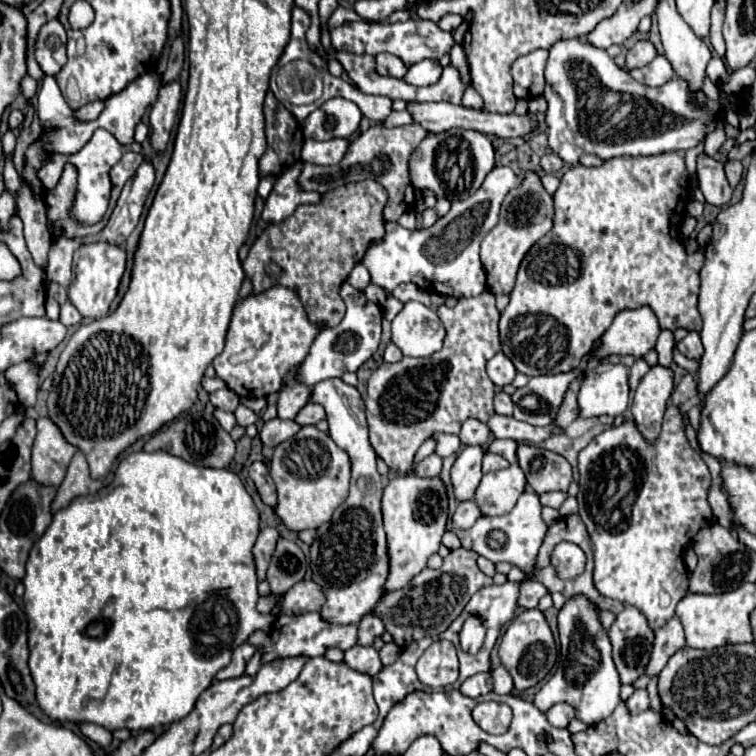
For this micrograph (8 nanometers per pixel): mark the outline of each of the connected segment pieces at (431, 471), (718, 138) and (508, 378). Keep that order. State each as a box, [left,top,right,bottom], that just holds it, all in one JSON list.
[[415,454,441,476],[703,128,725,156],[487,352,517,388]]

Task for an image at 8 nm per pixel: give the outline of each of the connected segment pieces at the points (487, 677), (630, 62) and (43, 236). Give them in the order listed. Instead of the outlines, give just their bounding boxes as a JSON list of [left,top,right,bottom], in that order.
[[459,674,493,698],[625,40,657,70],[17,184,51,272]]

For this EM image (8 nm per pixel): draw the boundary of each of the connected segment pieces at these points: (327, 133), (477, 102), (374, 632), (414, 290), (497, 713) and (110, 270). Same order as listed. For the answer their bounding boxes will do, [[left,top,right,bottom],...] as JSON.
[[305,98,361,140],[463,86,485,110],[357,614,385,646],[391,284,432,308],[473,702,511,734],[69,242,127,318]]

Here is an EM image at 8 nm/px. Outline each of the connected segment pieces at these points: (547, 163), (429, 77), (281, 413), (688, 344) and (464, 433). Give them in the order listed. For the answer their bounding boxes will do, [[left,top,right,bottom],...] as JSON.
[[541,154,565,172],[403,60,443,86],[277,380,311,418],[677,332,703,360],[459,418,489,446]]

